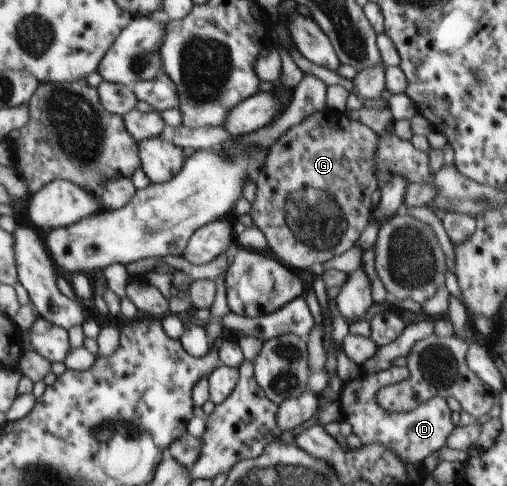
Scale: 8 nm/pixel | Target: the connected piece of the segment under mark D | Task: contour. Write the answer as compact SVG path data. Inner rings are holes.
M393 366L379 373L363 373L355 380L349 380L342 385L339 395L343 418L353 427L353 434L361 438L363 445L381 443L390 448L392 453L407 464L419 464L426 456L442 449L449 438L453 428L451 410L446 399L439 395L419 405L406 413L387 412L379 406L376 394L383 387L404 381L410 376L407 367Z

